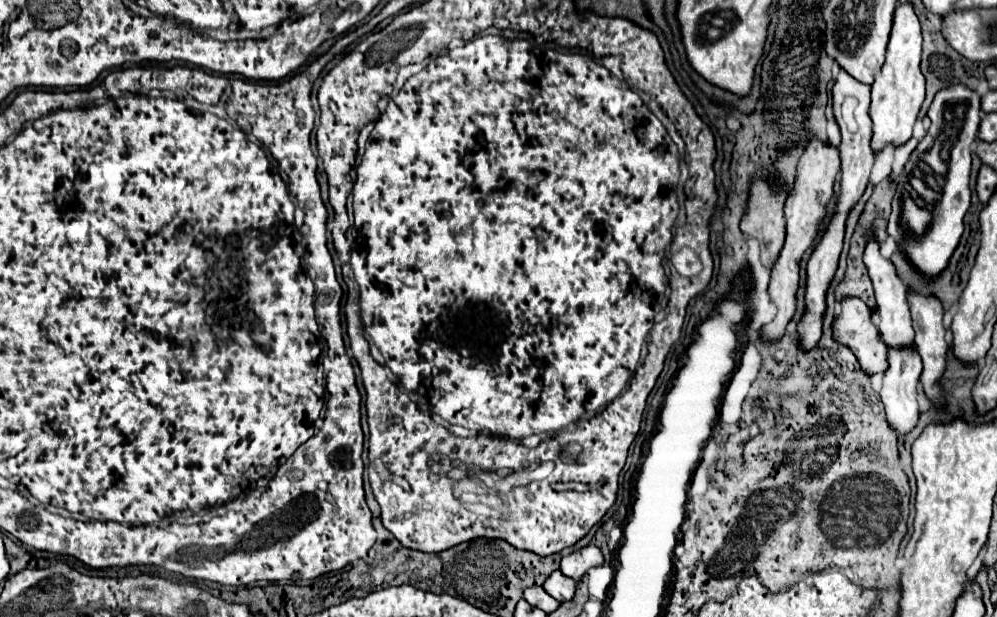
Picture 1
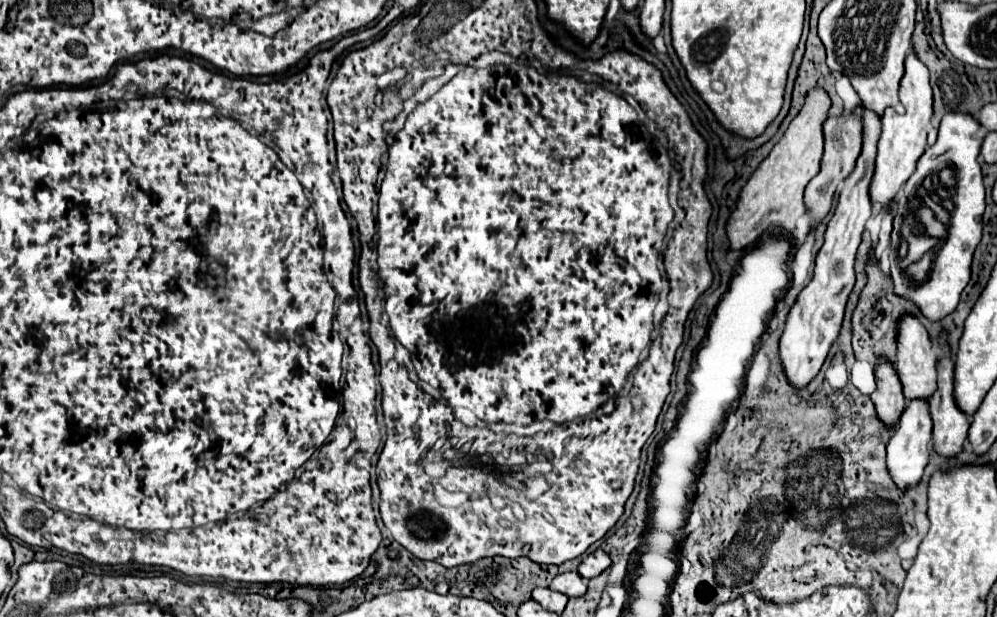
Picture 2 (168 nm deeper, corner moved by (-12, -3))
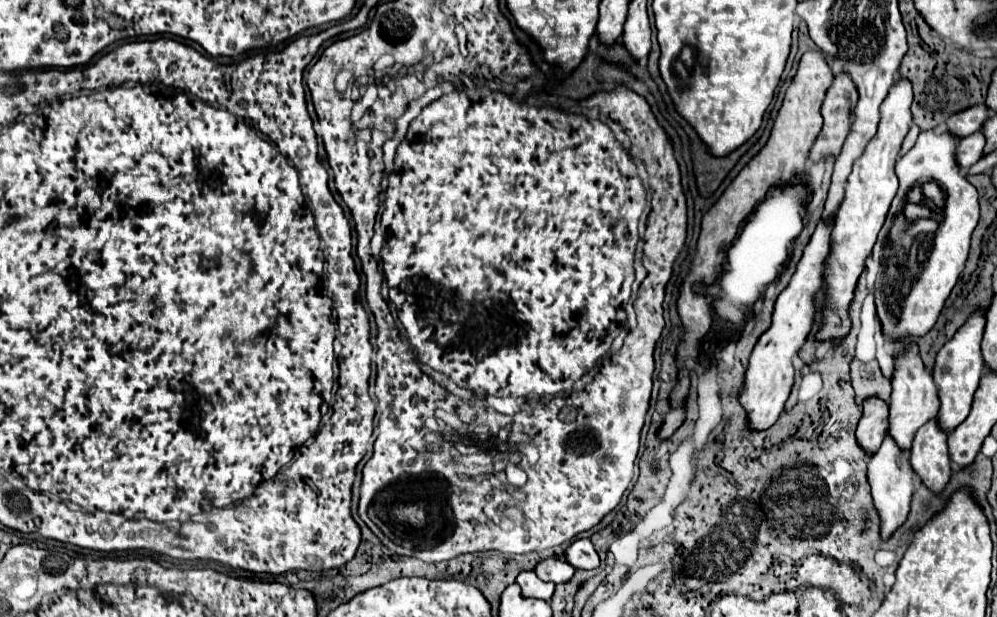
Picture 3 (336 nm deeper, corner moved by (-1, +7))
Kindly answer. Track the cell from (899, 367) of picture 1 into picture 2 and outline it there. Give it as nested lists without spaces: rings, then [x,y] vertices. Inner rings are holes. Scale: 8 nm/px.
[[[907,401],[907,407],[903,411],[903,419],[899,419],[899,427],[895,429],[895,435],[887,443],[887,471],[893,479],[893,483],[907,491],[915,485],[919,485],[923,477],[923,469],[929,461],[929,441],[931,441],[931,417],[929,407],[923,401]]]

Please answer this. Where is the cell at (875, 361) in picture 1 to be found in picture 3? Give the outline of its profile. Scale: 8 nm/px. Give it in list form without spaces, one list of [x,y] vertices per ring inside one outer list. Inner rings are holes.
[[[868,397],[862,407],[864,407],[864,413],[862,413],[862,419],[858,423],[856,437],[858,437],[860,447],[866,453],[874,453],[880,447],[880,443],[888,431],[890,409],[878,397]]]

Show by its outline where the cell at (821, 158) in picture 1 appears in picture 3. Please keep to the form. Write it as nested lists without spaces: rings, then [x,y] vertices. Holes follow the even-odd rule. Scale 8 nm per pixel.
[[[842,71],[830,85],[826,99],[822,103],[824,127],[810,151],[810,161],[818,163],[826,157],[840,155],[840,149],[852,131],[854,107],[858,101],[858,93],[850,77]]]

